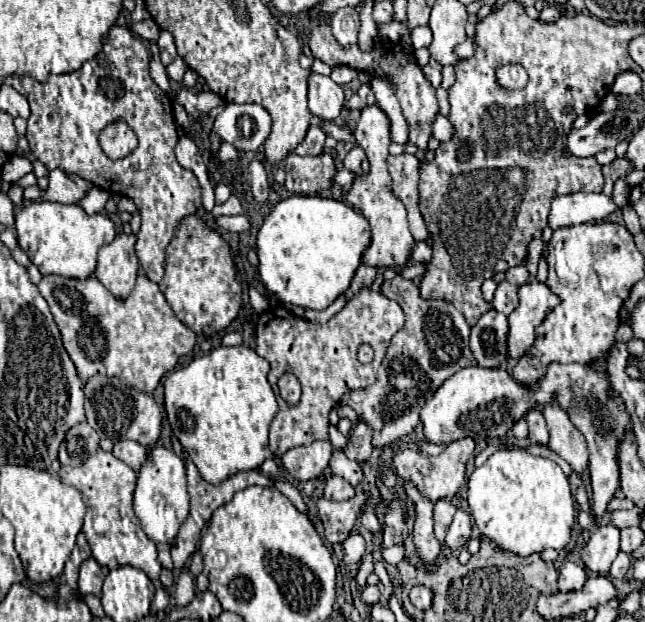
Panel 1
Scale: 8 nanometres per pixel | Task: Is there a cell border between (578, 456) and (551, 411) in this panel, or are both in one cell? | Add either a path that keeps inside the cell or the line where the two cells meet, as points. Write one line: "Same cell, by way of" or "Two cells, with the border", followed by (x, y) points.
Same cell, by way of (563, 435)

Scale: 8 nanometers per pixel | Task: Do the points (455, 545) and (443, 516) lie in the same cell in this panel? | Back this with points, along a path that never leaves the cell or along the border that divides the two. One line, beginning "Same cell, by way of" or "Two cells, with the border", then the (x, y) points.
Two cells, with the border (444, 544), (446, 534), (448, 533), (450, 524), (452, 523), (454, 514), (456, 513), (457, 509)

